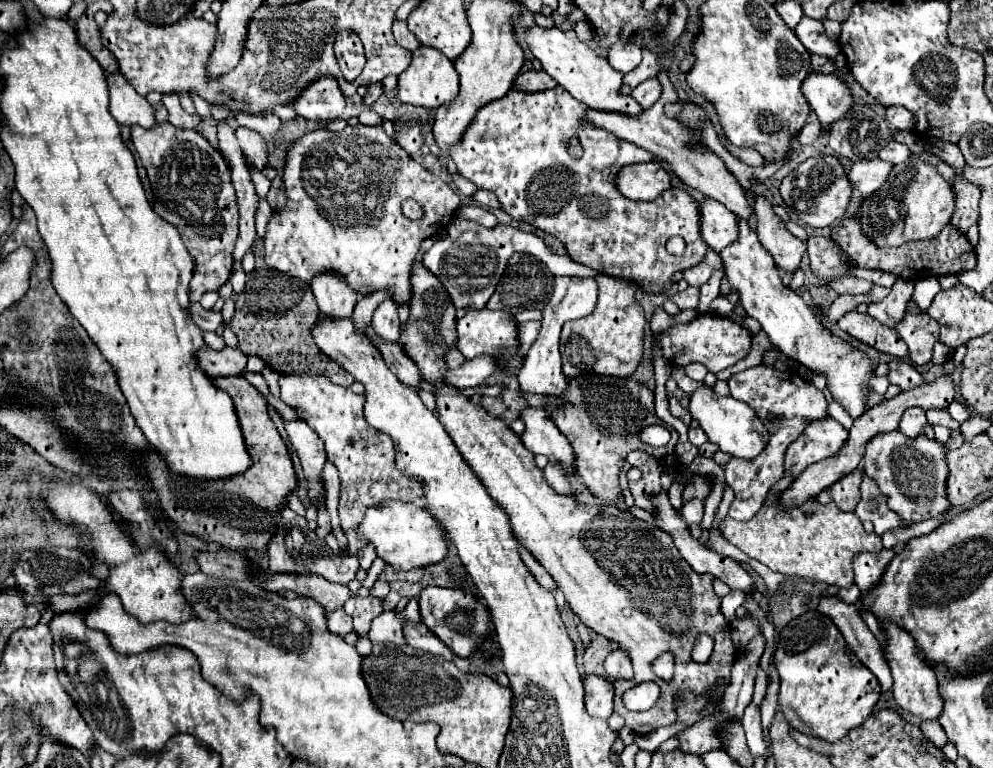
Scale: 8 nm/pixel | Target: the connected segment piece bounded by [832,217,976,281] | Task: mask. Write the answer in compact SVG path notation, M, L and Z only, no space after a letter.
M856 217L844 219L838 227L832 229L832 239L840 245L840 249L850 257L850 261L858 267L864 269L882 269L888 273L894 273L896 277L902 279L926 279L926 277L938 277L938 275L948 275L948 273L962 273L968 271L976 265L976 253L974 247L968 243L966 235L956 231L956 227L948 225L936 239L926 239L924 243L908 243L908 247L876 247L868 239L864 239L860 225L856 223Z

